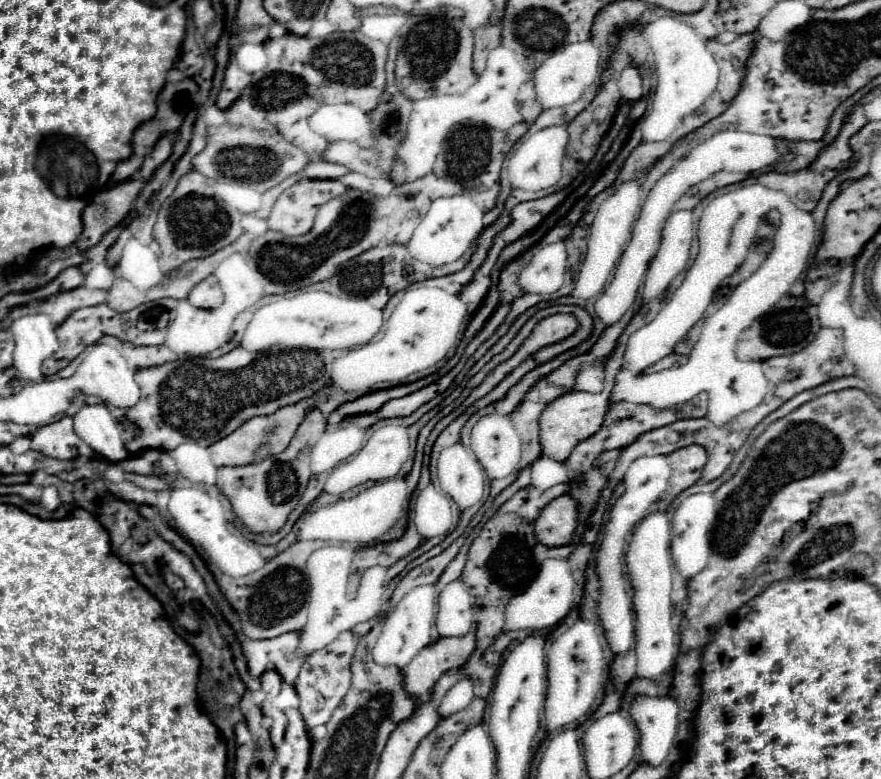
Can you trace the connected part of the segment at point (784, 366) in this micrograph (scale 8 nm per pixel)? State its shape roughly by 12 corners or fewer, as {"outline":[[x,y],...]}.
{"outline":[[821,328],[799,354],[763,360],[767,416],[829,376],[851,374],[843,332]]}

